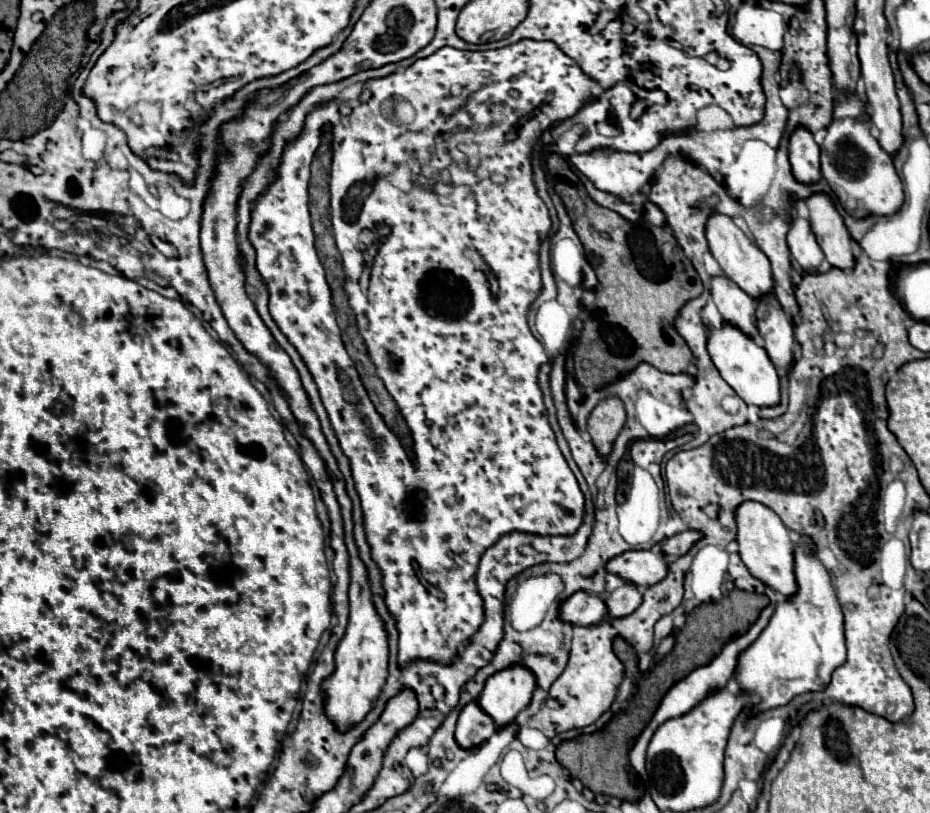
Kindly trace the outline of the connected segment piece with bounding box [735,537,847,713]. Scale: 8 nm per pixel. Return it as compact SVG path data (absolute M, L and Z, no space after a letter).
M801 537L801 541L795 545L793 557L795 557L797 593L791 595L791 597L785 597L783 601L777 603L775 615L771 617L765 631L759 635L759 639L747 651L741 653L737 675L735 675L741 689L745 689L753 695L753 705L755 705L753 711L755 713L785 705L795 695L801 695L805 691L821 691L821 687L825 687L825 683L829 683L833 669L843 665L845 659L847 659L841 605L837 601L837 595L835 595L833 577L819 559L815 539L813 537Z

